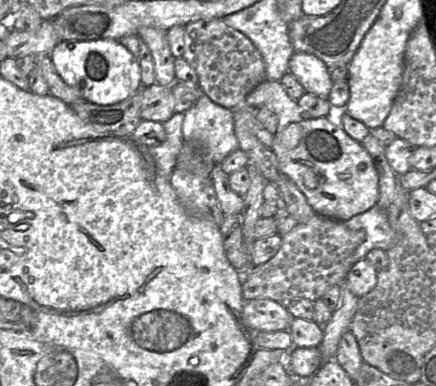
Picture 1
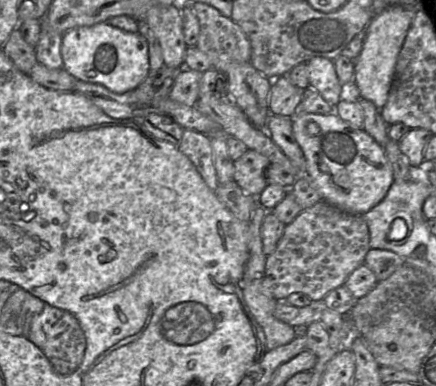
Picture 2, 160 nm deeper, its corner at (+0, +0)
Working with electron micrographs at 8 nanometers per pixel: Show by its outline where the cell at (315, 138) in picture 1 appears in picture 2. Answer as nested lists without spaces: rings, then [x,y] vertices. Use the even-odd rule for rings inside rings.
[[[298,111],[295,116],[292,118],[292,126],[293,126],[293,134],[294,137],[299,144],[300,148],[302,149],[305,159],[306,159],[306,174],[300,175],[307,175],[313,186],[317,189],[319,194],[321,195],[322,200],[326,201],[327,203],[331,204],[332,206],[356,215],[363,215],[364,213],[371,210],[377,204],[379,204],[384,197],[386,196],[387,192],[389,191],[390,187],[394,182],[393,176],[393,168],[387,159],[385,149],[381,145],[379,145],[373,137],[371,137],[363,128],[355,128],[348,122],[342,120],[336,113],[330,113],[328,115],[318,115],[313,113],[306,113]]]

